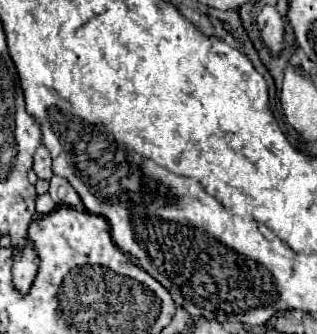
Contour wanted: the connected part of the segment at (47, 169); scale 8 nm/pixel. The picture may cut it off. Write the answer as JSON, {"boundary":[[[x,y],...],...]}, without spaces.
{"boundary":[[[41,144],[35,152],[35,166],[33,166],[35,174],[41,178],[41,180],[51,180],[53,178],[53,170],[51,170],[51,154],[49,150]]]}

